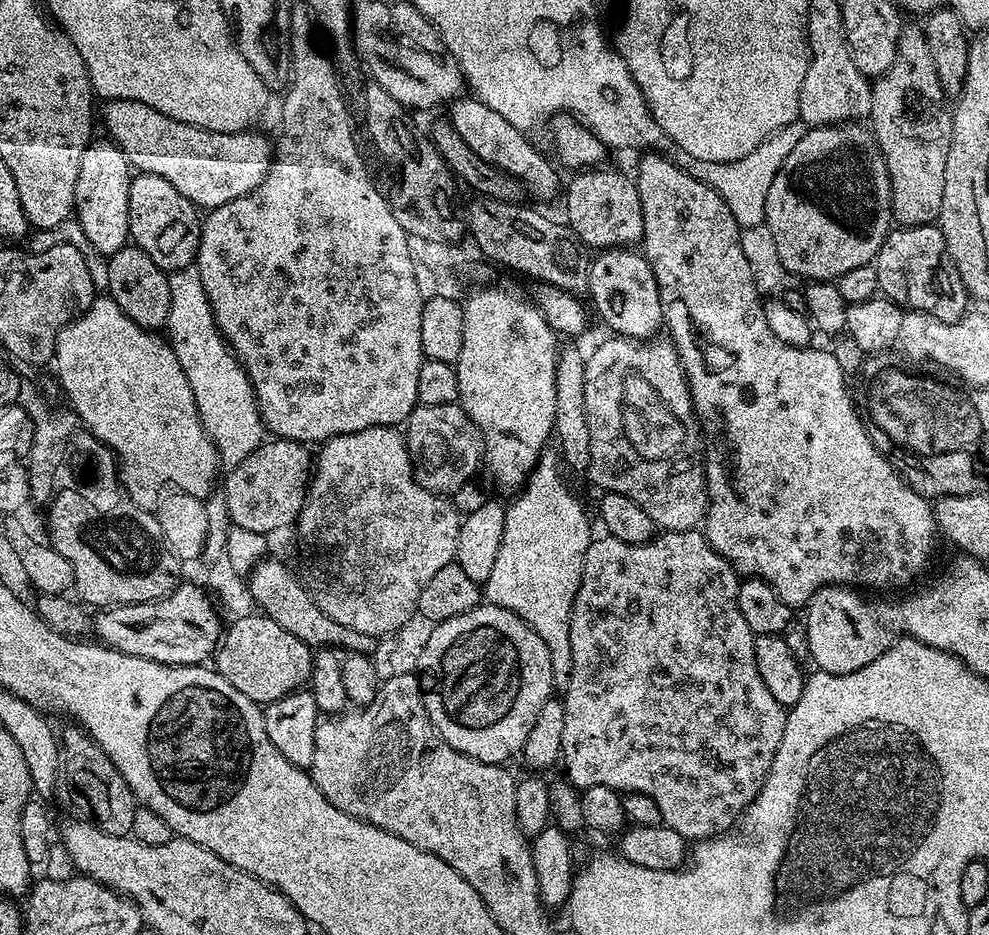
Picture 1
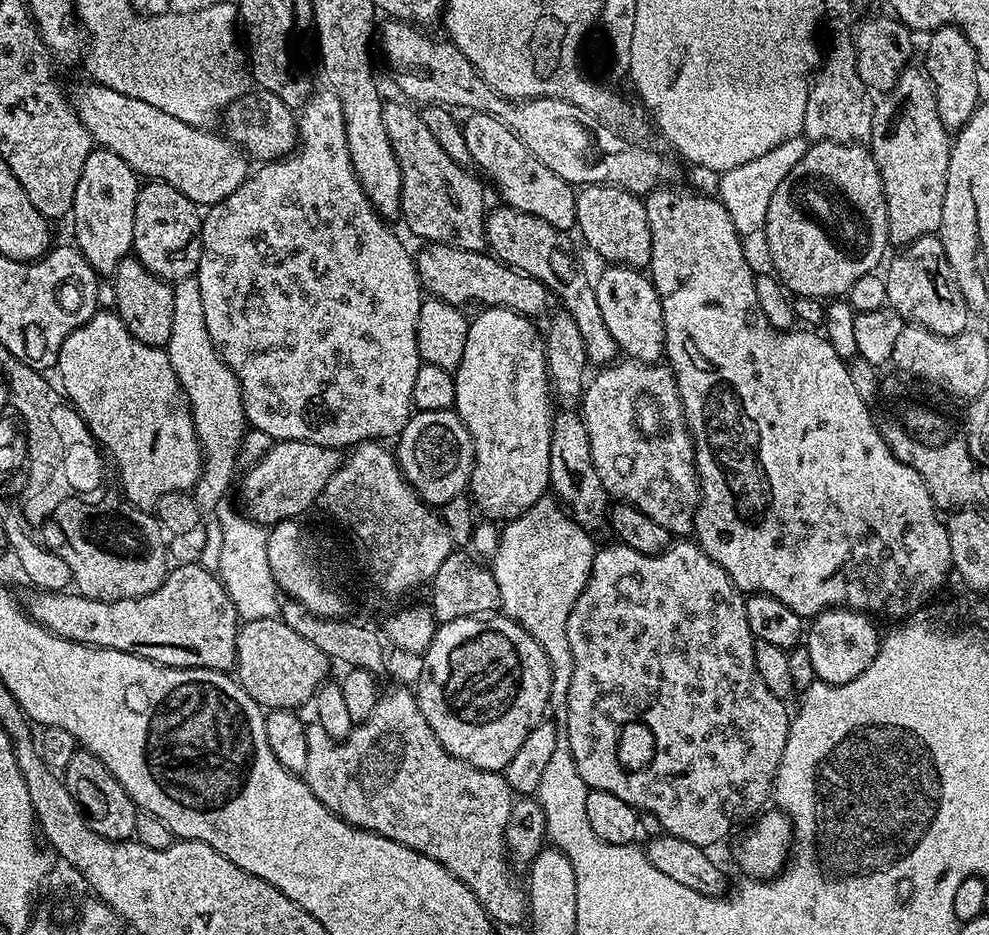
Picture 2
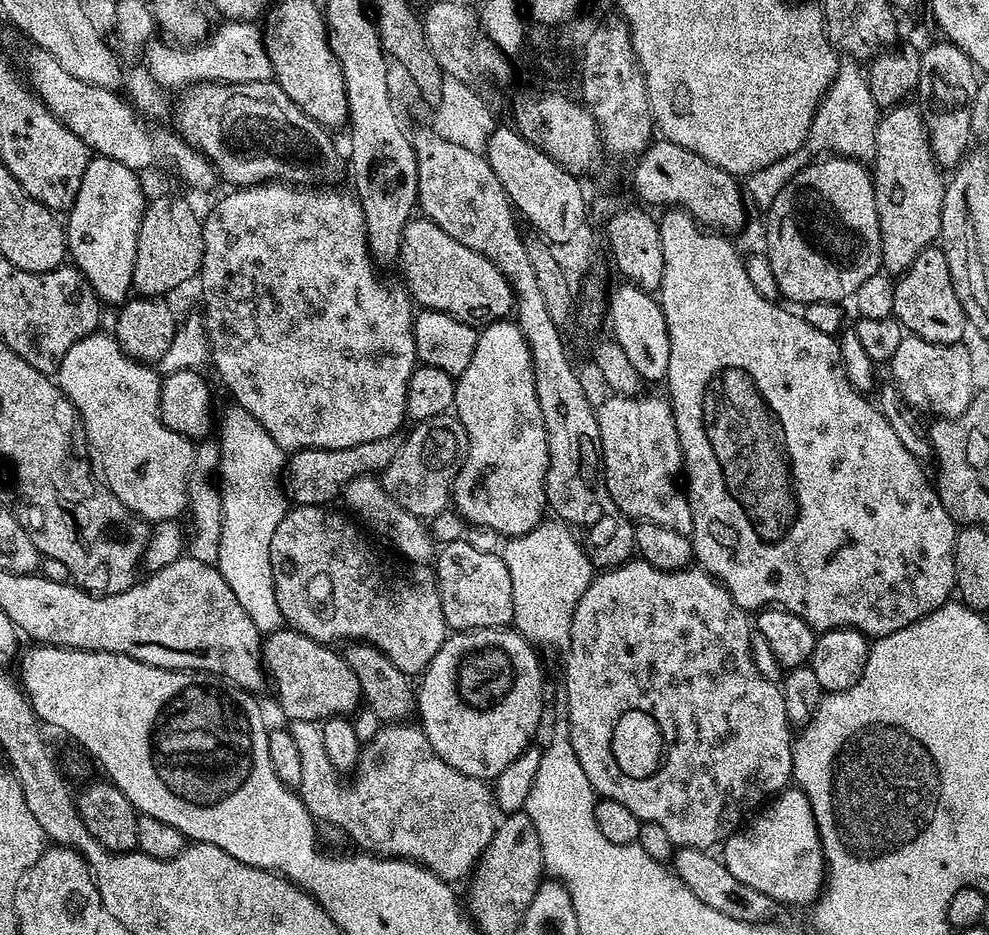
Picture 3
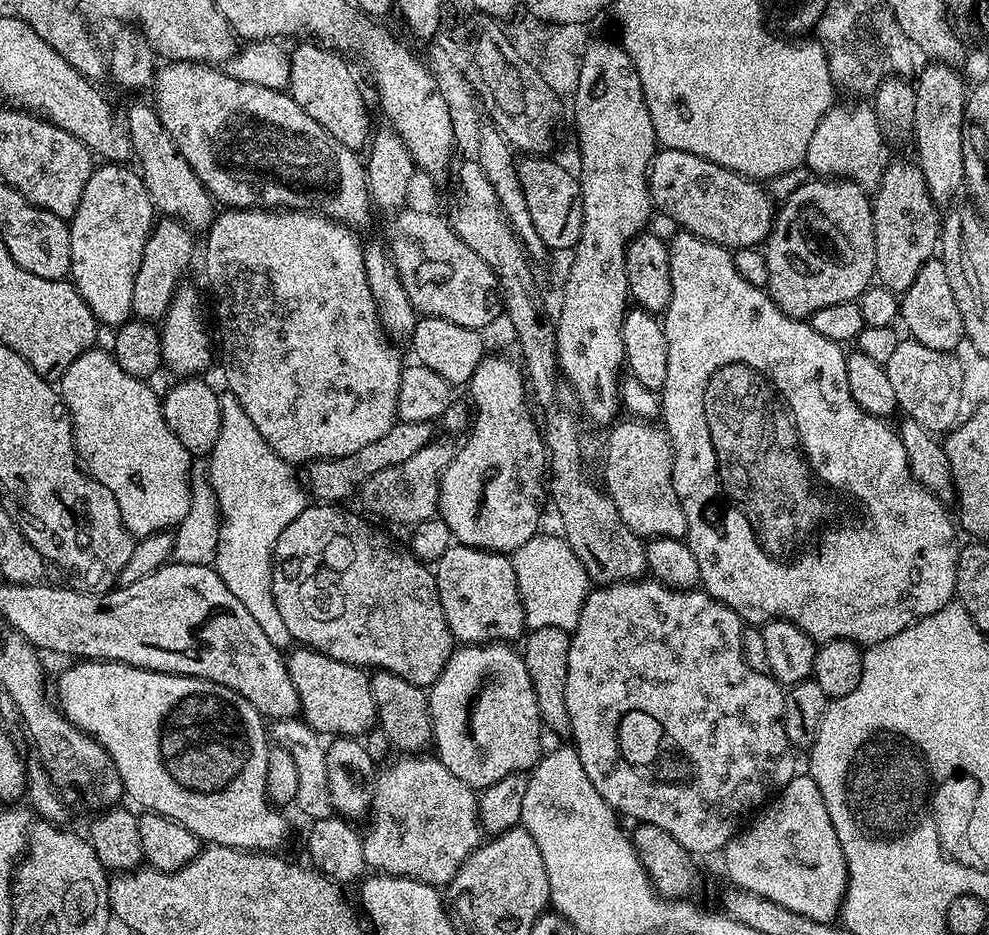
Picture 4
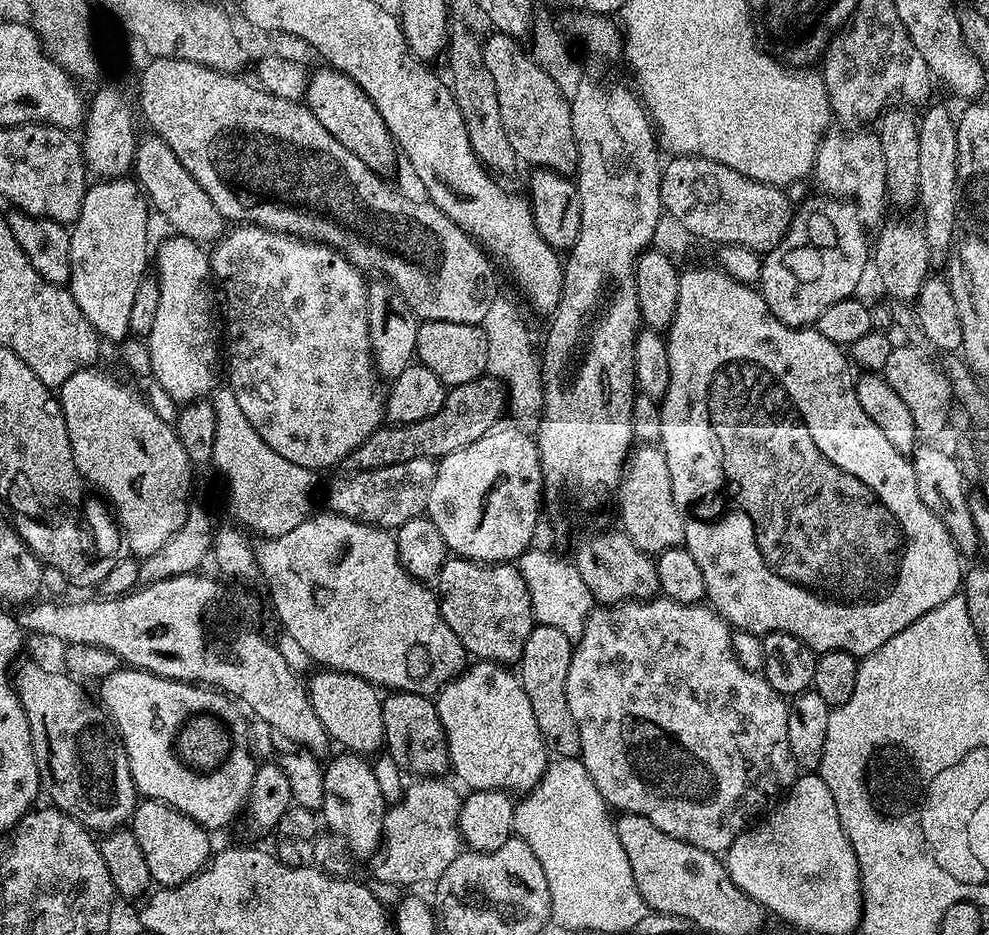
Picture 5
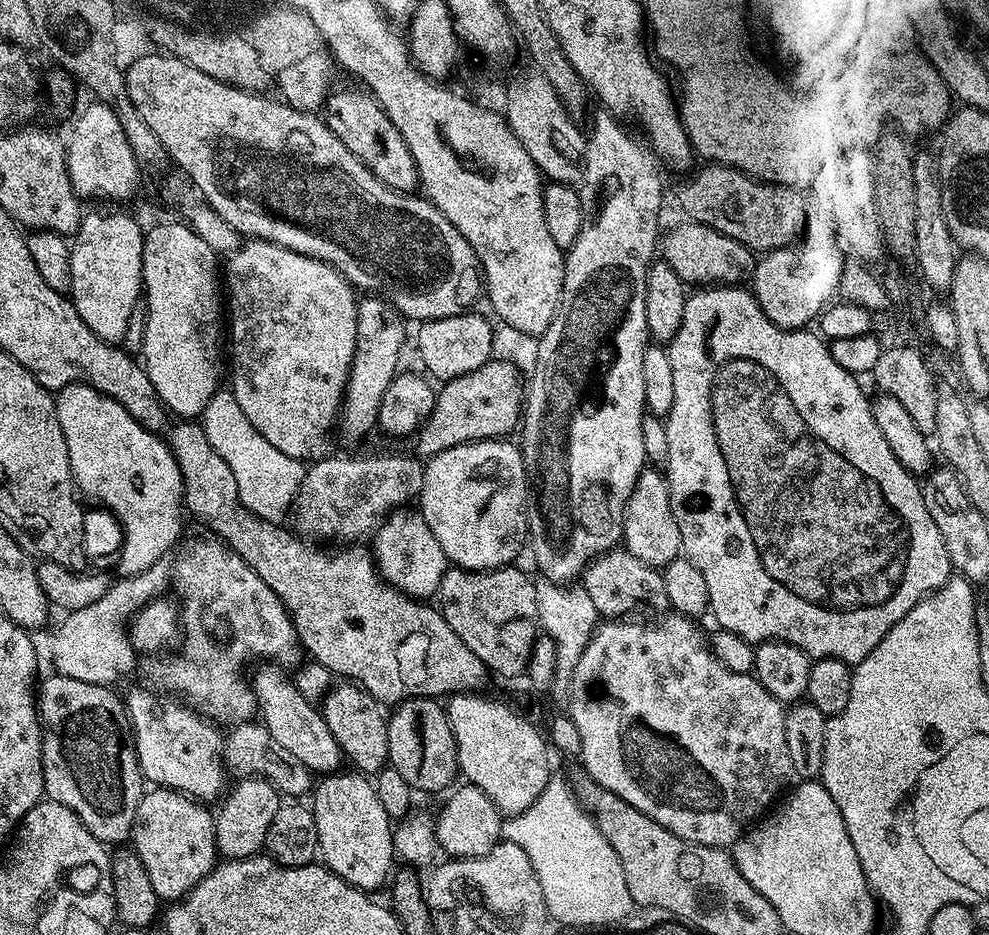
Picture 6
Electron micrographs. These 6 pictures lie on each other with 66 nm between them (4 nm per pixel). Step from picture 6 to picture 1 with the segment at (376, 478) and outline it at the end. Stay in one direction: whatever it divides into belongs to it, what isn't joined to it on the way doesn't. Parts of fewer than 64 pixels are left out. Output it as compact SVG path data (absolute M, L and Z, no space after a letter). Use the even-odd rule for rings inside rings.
M459 403L446 406L420 404L408 415L407 428L406 443L412 459L412 473L426 490L441 494L456 492L458 486L473 479L476 467L481 467L484 438Z

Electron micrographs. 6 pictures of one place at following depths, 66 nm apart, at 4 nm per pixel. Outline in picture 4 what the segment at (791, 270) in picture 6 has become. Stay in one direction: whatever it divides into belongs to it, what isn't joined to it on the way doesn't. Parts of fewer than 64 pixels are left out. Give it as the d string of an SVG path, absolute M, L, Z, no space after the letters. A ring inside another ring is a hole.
M811 178L779 205L763 253L769 267L766 291L787 316L811 318L822 306L859 301L876 274L874 218L869 193L853 180Z

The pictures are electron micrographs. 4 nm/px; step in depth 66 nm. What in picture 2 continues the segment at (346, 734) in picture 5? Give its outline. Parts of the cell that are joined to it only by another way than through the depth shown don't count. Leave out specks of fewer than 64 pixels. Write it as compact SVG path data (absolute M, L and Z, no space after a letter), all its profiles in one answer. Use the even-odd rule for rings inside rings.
M283 619L250 620L240 625L234 676L242 690L246 690L261 709L300 710L329 679L328 664L330 657L318 650L314 642L306 642L302 634L290 630Z

